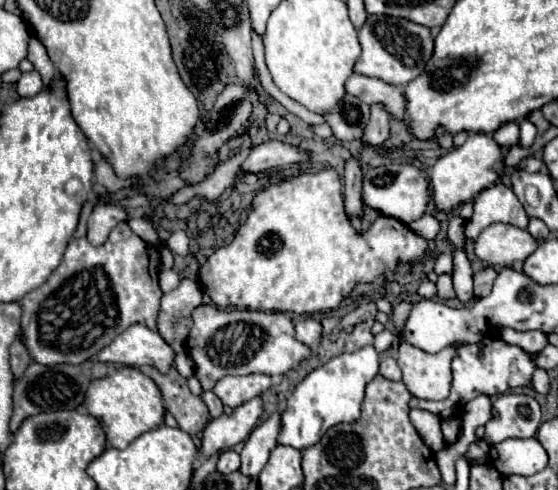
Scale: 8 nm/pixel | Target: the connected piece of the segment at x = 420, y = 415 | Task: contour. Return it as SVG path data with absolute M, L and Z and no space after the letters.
M411 410L411 422L417 428L423 442L433 450L439 452L443 448L443 432L441 432L441 418L425 410Z

